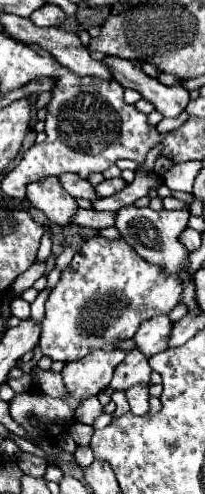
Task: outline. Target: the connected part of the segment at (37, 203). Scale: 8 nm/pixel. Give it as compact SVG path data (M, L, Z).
M57 176L31 182L27 186L27 200L57 226L69 226L73 222L73 214L79 210L77 200L61 188Z

